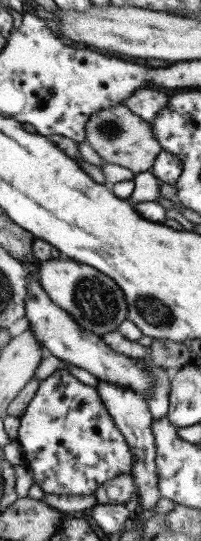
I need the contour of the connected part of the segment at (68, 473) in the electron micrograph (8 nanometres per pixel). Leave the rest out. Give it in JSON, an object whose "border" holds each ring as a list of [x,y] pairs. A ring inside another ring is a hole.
{"border":[[[58,369],[54,371],[51,376],[40,380],[38,390],[36,390],[26,411],[20,417],[21,421],[18,429],[17,441],[22,445],[24,458],[28,460],[27,466],[32,470],[32,474],[34,474],[33,479],[45,493],[49,492],[50,494],[57,495],[68,494],[70,496],[78,494],[84,497],[93,494],[101,484],[104,484],[107,480],[112,480],[115,476],[120,476],[121,474],[130,474],[132,476],[131,470],[135,465],[135,459],[134,456],[132,456],[132,452],[130,452],[130,445],[125,441],[124,435],[120,432],[120,429],[116,428],[114,419],[104,406],[96,388],[80,382],[75,376],[70,374],[69,369]]]}

